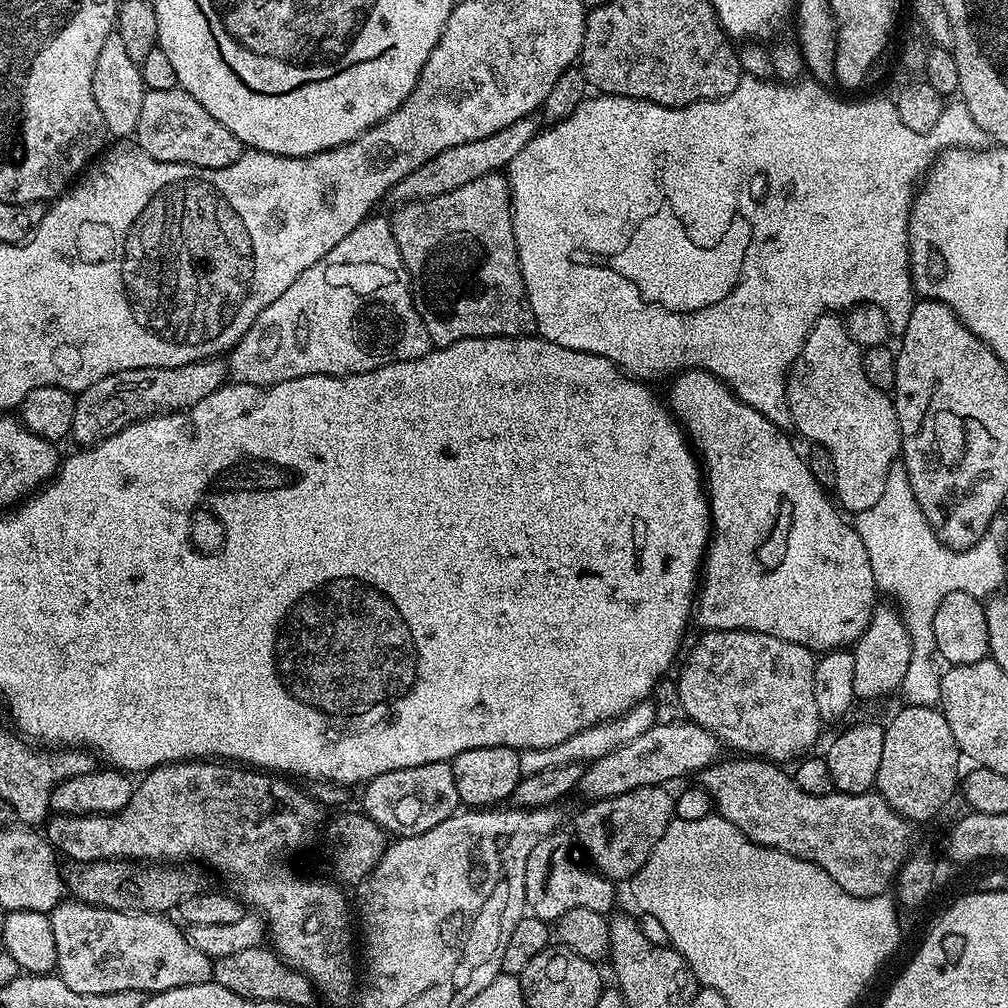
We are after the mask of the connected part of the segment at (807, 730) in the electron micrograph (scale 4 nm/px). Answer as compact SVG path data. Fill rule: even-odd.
M761 632L703 633L700 645L688 656L680 672L680 704L691 723L702 726L721 745L738 748L745 757L784 762L803 757L820 736L822 721L814 703L817 657L809 648Z

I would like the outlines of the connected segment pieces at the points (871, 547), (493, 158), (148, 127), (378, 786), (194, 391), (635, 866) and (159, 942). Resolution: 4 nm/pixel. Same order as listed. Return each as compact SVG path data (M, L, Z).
M902 462L890 466L890 474L886 474L886 486L878 502L874 502L870 510L855 513L854 527L858 538L862 538L862 546L866 546L866 558L870 558L870 570L874 570L877 589L881 593L892 592L891 599L898 605L910 634L910 666L906 666L902 685L905 701L908 704L935 705L940 698L942 661L934 642L934 614L938 614L938 606L942 606L942 598L946 598L946 594L972 592L975 596L987 598L999 593L1004 584L1004 552L992 534L983 536L973 548L951 548L941 542L930 522L926 522L926 514L922 514L918 498L914 498L914 486L910 486L910 474Z
M535 115L518 118L518 122L506 126L506 130L498 130L498 134L478 138L478 142L462 142L462 146L450 146L450 150L442 150L442 154L434 154L430 162L422 162L414 174L406 174L406 178L402 178L388 191L387 203L399 206L434 198L438 194L450 194L450 190L458 190L458 186L466 186L466 182L474 182L474 178L507 169L514 154L518 154L518 150L522 150L522 146L526 146L526 142L533 140L537 132L541 131L541 121L536 119Z
M179 86L170 90L145 91L134 140L142 150L146 150L146 154L150 154L150 158L203 168L230 166L242 151L240 139L226 130L226 126L222 126L222 122L218 122L202 102L198 102L198 98Z
M447 760L378 774L363 785L362 791L364 815L384 829L385 833L392 835L393 832L396 838L426 834L426 830L434 830L438 822L446 822L446 818L456 815L461 807L458 786L454 786L452 765Z
M220 358L195 360L186 366L127 368L118 374L110 374L106 378L102 378L102 382L94 382L94 386L90 386L85 392L76 396L71 439L77 440L77 445L91 446L98 443L99 440L105 440L118 434L123 428L136 423L138 420L148 420L152 416L165 416L167 412L182 412L198 402L202 402L202 398L206 398L223 388L228 379L228 365Z
M646 786L638 790L630 790L626 794L611 796L605 800L591 801L587 805L588 809L576 820L577 837L575 836L578 844L578 839L580 839L585 854L589 856L587 859L591 867L613 882L631 881L632 876L638 874L642 866L646 866L654 846L658 846L658 842L666 834L666 826L670 826L670 822L676 815L676 802L673 793L671 791L668 793L668 791L669 789L664 786Z
M75 898L65 899L50 914L56 951L55 975L60 976L70 990L78 990L78 994L114 994L118 990L155 994L187 984L209 983L212 980L212 959L190 943L185 929L175 919L168 919L172 918L155 912L115 912L84 904Z

